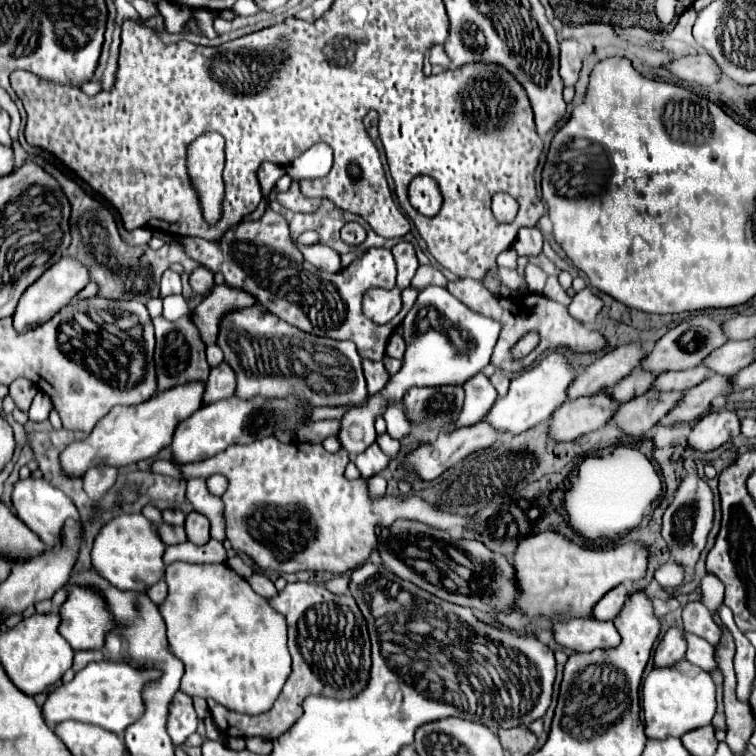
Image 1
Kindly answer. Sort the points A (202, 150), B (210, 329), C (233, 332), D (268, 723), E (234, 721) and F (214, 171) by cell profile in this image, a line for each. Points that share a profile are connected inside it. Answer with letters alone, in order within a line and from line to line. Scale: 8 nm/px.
A F
B
C
D E

